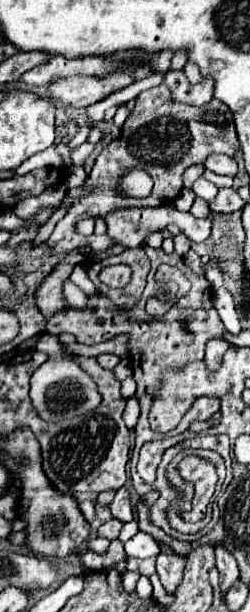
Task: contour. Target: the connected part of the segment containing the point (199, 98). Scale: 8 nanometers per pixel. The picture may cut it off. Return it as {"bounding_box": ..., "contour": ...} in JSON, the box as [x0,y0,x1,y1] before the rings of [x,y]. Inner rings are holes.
{"bounding_box":[165,70,213,106],"contour":[[[171,70],[165,74],[165,84],[171,88],[173,92],[173,100],[191,104],[191,106],[203,106],[213,98],[213,80],[203,78],[199,84],[189,84],[189,80],[185,78],[183,70]]]}

